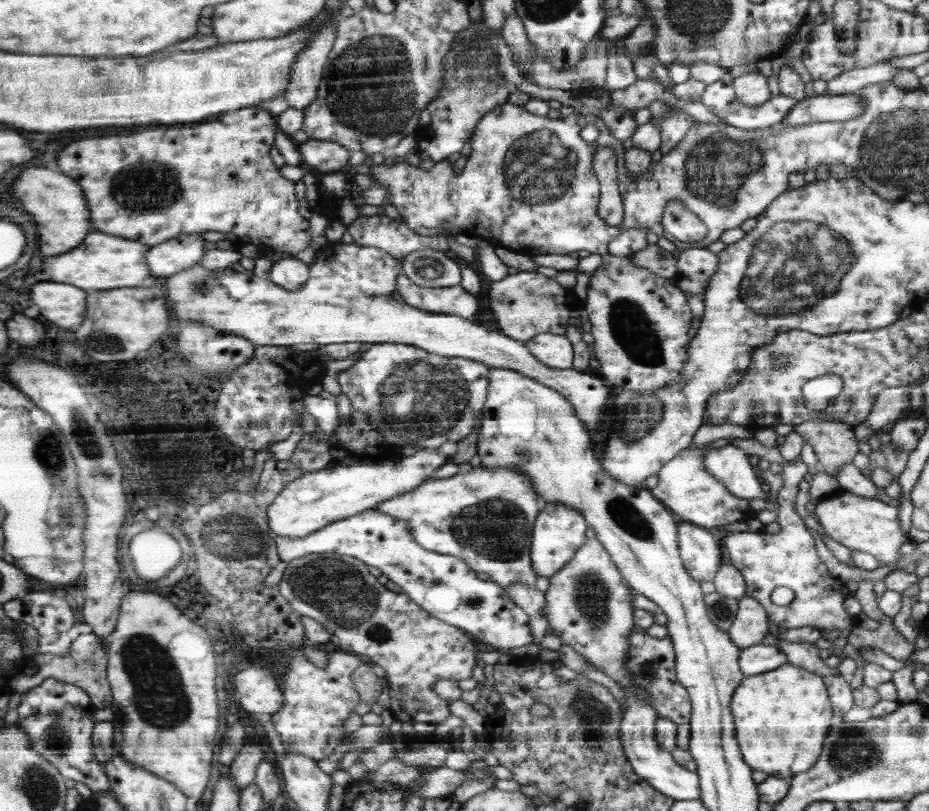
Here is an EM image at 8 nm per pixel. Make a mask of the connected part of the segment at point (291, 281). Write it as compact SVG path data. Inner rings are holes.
M291 255L273 263L269 278L287 290L298 290L307 283L309 276L309 264Z

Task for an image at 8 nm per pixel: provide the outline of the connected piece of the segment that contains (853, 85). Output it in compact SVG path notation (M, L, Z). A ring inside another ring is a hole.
M877 63L873 66L855 68L844 72L842 76L827 81L826 95L854 94L869 84L893 81L895 74L904 69L893 68L887 63Z

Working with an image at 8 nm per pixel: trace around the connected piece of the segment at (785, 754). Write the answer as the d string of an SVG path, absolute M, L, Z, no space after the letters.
M790 663L762 674L746 676L744 686L736 690L736 702L732 702L732 710L736 710L736 726L740 726L740 749L744 761L753 770L785 779L812 768L823 752L822 744L829 733L832 718L832 706L822 676Z

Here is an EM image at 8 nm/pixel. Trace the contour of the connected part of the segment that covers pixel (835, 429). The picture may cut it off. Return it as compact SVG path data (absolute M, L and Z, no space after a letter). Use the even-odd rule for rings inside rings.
M820 418L794 425L793 432L812 446L819 469L834 479L859 452L854 427L846 422Z

